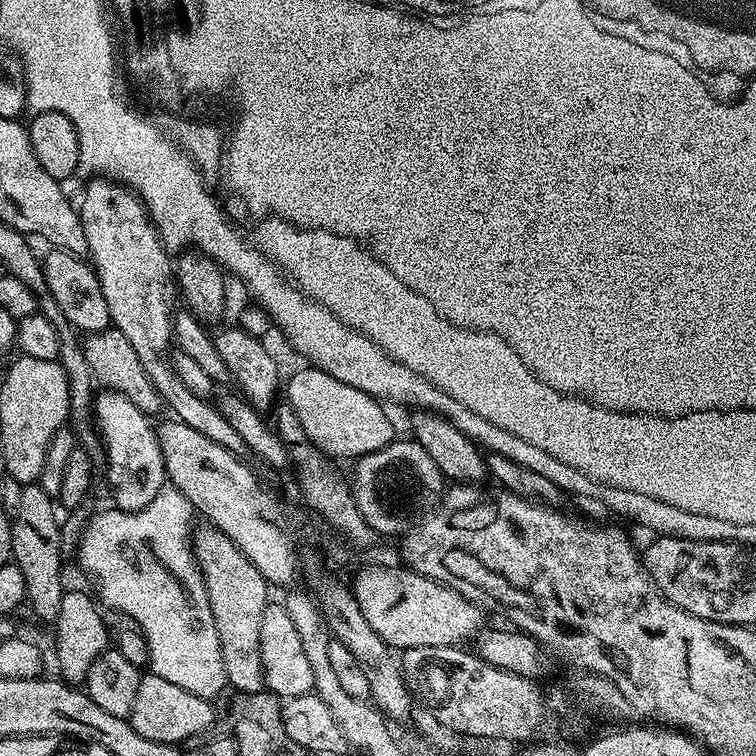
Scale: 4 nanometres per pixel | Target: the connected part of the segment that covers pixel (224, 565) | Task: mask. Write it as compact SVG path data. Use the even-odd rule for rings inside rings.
M205 526L197 527L192 542L196 564L204 575L206 594L210 598L210 610L214 614L214 626L218 630L218 642L222 650L224 679L237 692L245 694L261 691L265 687L262 666L262 610L270 602L270 585L228 535L222 530Z

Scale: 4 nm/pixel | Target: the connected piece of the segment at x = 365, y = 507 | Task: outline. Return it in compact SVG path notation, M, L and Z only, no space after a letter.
M397 438L382 450L359 457L356 473L350 476L352 496L362 518L381 537L408 531L427 513L435 509L446 492L446 477L434 466L434 458L422 450L415 438Z

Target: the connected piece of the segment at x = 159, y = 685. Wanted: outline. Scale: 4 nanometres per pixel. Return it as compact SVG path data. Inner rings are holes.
M159 674L141 675L138 682L138 694L134 698L134 710L130 717L134 730L153 742L166 742L177 746L183 740L204 732L212 724L212 708L204 701L201 694L190 694L190 690L182 690L182 686L174 686L174 682L166 682Z

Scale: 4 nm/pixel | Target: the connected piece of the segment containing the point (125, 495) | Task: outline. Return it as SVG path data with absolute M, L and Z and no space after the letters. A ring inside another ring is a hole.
M100 390L94 396L94 424L99 439L104 440L108 454L108 484L112 487L112 501L123 512L137 512L150 502L154 494L166 487L164 455L157 429L152 428L149 413L138 410L130 398L117 392Z

